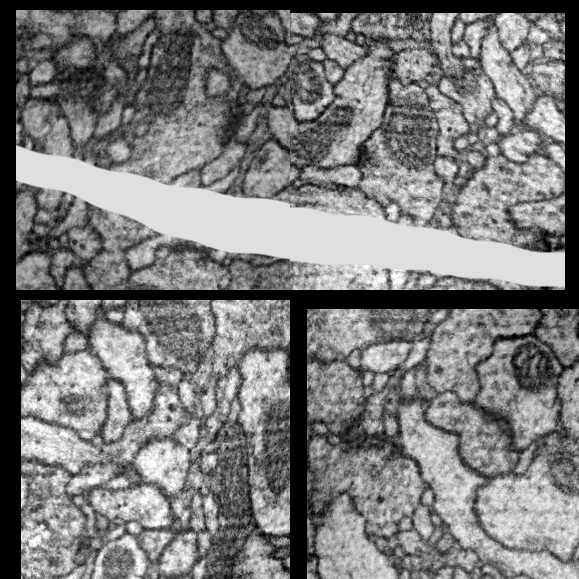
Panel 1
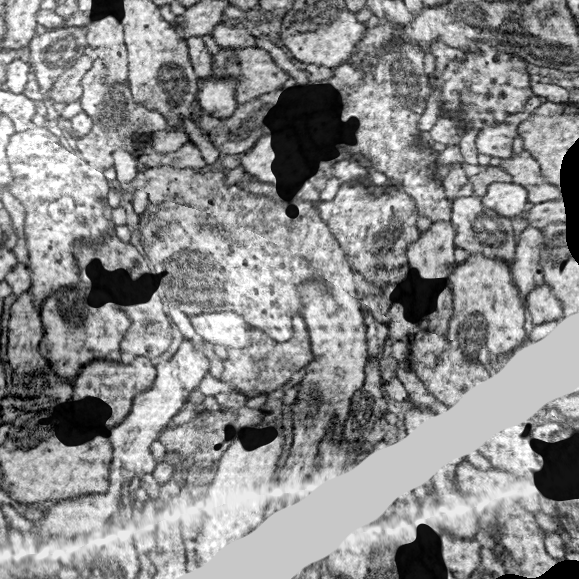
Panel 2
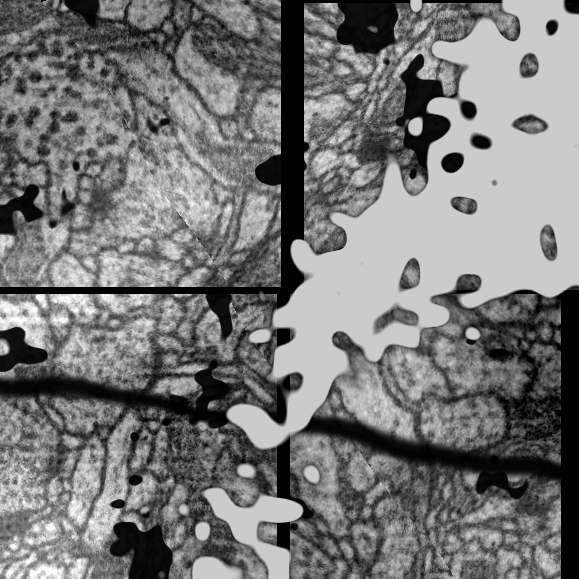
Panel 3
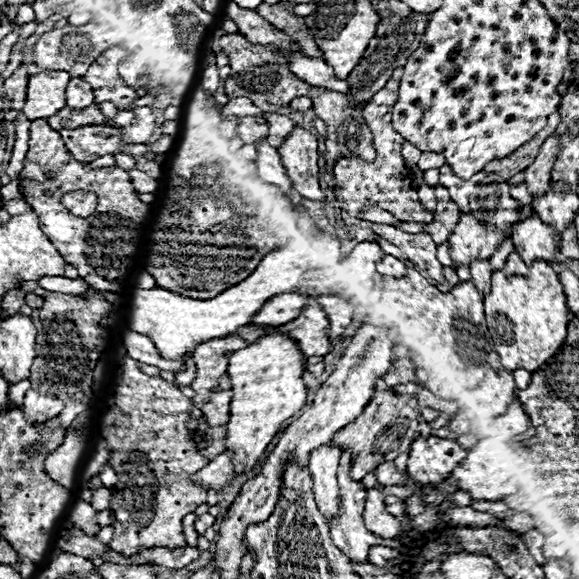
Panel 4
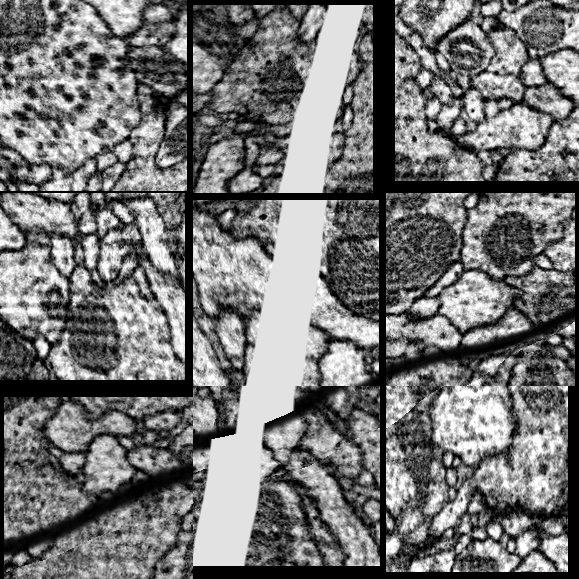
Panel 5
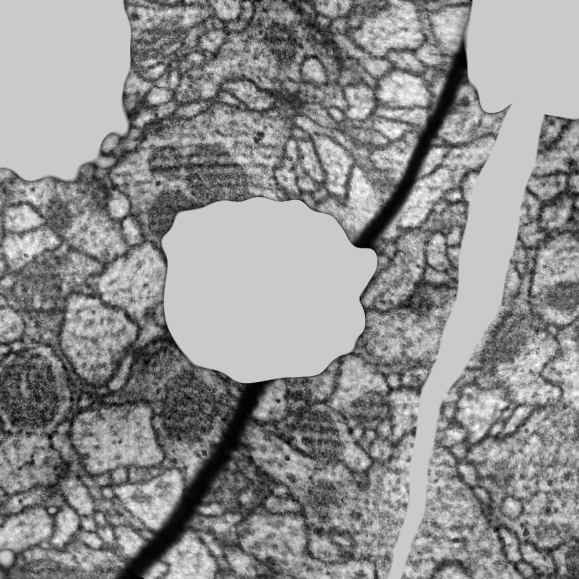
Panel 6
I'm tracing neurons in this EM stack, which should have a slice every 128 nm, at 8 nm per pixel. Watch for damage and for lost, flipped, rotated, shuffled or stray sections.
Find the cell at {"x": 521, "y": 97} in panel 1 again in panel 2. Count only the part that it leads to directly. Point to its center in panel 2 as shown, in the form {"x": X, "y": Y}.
{"x": 23, "y": 2}

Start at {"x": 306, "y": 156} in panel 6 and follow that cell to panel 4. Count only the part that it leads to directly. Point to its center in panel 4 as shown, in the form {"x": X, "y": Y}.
{"x": 280, "y": 127}

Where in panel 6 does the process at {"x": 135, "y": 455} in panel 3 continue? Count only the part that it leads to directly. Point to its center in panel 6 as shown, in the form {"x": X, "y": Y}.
{"x": 406, "y": 407}

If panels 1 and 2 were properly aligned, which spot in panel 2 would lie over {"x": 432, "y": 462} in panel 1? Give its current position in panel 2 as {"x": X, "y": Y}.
{"x": 154, "y": 428}

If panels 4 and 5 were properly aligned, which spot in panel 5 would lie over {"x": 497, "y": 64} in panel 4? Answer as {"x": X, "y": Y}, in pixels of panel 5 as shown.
{"x": 33, "y": 79}

